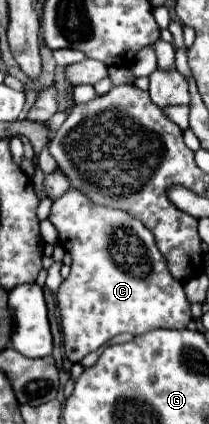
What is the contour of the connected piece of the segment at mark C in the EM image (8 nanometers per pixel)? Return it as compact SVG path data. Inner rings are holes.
M69 189L53 201L49 221L59 233L59 245L69 251L73 263L69 277L57 291L61 325L65 335L65 357L71 363L81 361L87 353L99 349L119 333L141 335L151 329L185 329L191 321L191 307L187 303L183 283L173 279L167 261L155 245L153 233L133 215L121 209L97 205L79 189Z

